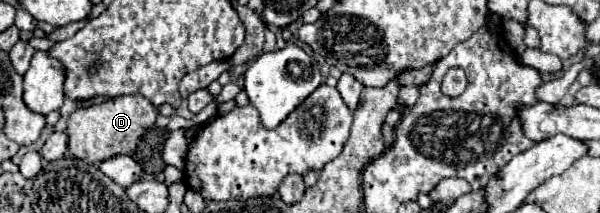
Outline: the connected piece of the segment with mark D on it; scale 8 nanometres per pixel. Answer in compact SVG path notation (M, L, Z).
M142 94L118 96L102 104L80 108L68 118L68 130L66 130L70 138L68 150L72 156L90 164L102 162L116 154L132 154L142 134L154 126L156 116L158 116L156 108Z

